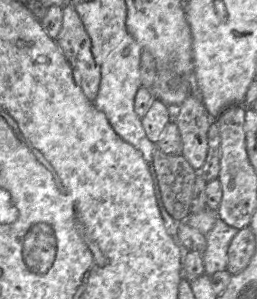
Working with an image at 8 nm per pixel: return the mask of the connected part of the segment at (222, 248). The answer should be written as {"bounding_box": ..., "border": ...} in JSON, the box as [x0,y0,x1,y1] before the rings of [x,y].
{"bounding_box":[203,217,239,276],"border":[[[219,217],[206,235],[207,248],[203,253],[205,273],[209,276],[227,269],[229,245],[239,229],[227,225]]]}

